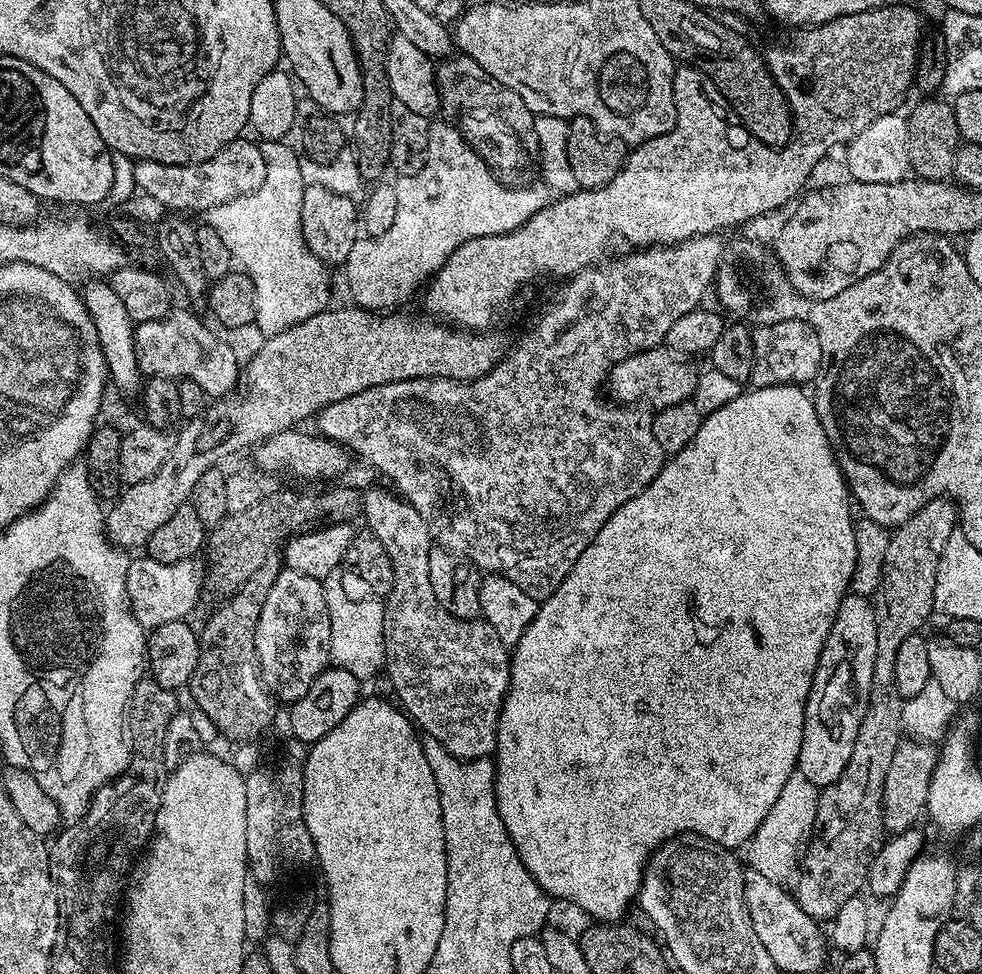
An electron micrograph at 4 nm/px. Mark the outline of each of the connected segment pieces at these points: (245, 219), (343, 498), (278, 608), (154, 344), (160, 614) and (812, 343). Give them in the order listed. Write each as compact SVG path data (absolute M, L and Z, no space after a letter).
M266 140L260 144L262 150L262 158L266 158L266 176L262 178L262 186L258 186L258 190L254 190L250 194L242 194L238 198L230 198L228 202L222 202L218 206L214 206L209 209L208 212L203 213L202 220L211 226L211 228L222 237L223 244L226 245L226 250L230 250L233 261L237 265L242 267L243 275L247 276L252 281L252 294L256 302L256 319L254 321L255 327L260 327L264 331L265 337L278 334L282 330L286 330L290 326L294 326L298 322L306 322L306 318L310 318L314 314L325 311L325 308L329 305L328 301L328 272L329 269L325 266L321 260L316 257L312 251L308 248L308 243L304 241L304 235L302 234L302 226L300 225L300 219L302 218L302 194L306 185L303 182L302 173L299 170L299 160L297 149L291 148L288 142L284 140Z
M328 488L325 492L265 491L258 506L245 512L233 512L211 529L206 536L207 567L220 579L219 591L226 596L248 576L248 572L265 571L264 563L279 553L293 536L316 532L335 524L352 524L362 512L362 492L356 488Z
M281 567L265 596L254 646L265 688L281 705L295 704L306 690L310 690L314 678L329 667L332 658L330 610L326 606L323 583L306 574L298 574L298 570Z
M174 308L162 319L136 324L134 342L137 364L143 375L198 382L212 398L233 391L240 379L242 364L236 361L235 350L188 310Z
M147 554L141 556L141 560L133 559L129 563L126 574L128 606L132 609L134 618L138 618L145 630L157 628L166 622L188 618L200 600L200 591L204 588L205 569L200 569L195 559L167 564L158 562Z
M783 320L773 324L759 325L753 331L754 366L751 383L757 388L769 388L775 384L804 386L815 381L822 364L822 346L818 334L801 320Z

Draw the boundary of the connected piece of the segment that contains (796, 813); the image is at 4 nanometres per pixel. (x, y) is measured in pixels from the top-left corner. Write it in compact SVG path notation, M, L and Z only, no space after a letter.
M794 770L783 784L778 801L774 802L774 806L763 819L762 825L746 846L747 865L761 871L771 881L780 883L789 881L797 871L803 846L811 839L815 831L818 796L819 789L804 774Z

